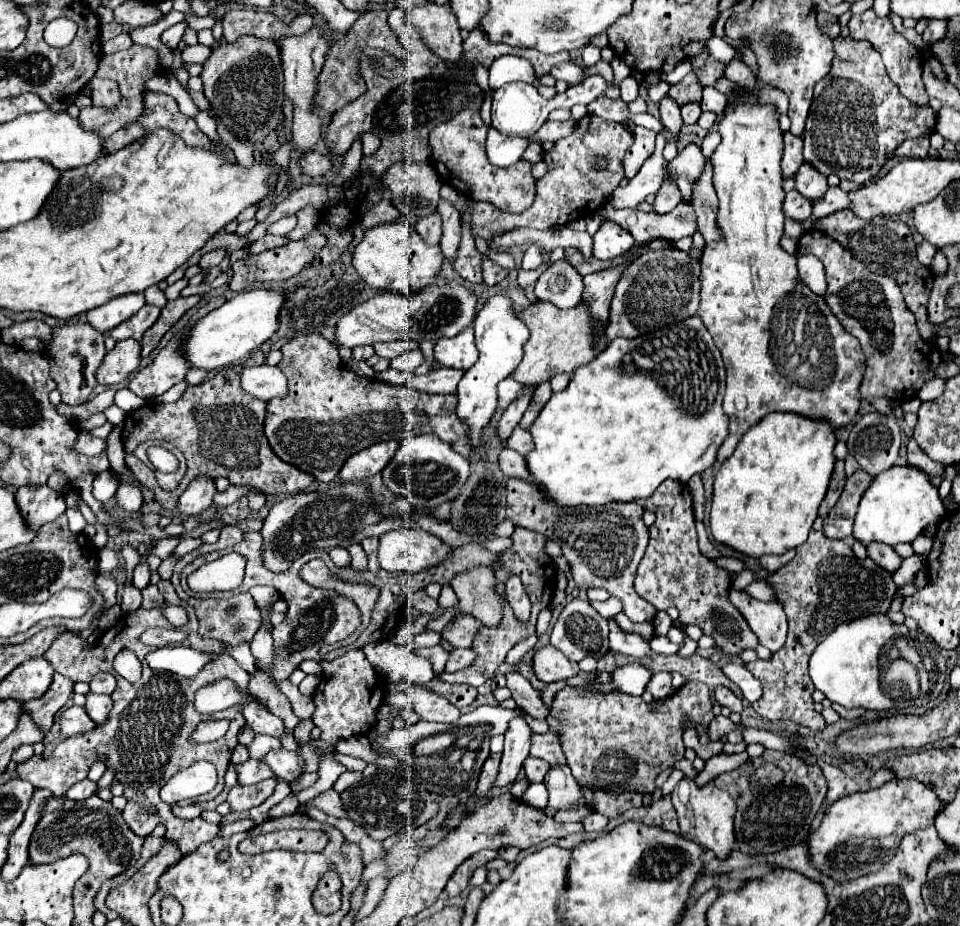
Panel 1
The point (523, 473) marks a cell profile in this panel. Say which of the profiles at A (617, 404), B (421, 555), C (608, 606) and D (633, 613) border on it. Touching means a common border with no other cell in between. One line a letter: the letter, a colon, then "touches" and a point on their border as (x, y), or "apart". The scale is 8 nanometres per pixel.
A: touches (528, 468)
B: apart
C: apart
D: touches (520, 479)

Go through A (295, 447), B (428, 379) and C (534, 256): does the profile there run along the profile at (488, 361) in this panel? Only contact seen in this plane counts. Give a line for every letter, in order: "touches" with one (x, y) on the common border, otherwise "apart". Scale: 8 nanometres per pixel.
A: touches (462, 419)
B: touches (459, 382)
C: apart

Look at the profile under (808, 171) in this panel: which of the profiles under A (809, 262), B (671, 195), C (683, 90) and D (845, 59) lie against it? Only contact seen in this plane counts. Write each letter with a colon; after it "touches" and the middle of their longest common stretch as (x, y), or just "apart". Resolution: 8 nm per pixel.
A: apart
B: apart
C: apart
D: touches (816, 168)

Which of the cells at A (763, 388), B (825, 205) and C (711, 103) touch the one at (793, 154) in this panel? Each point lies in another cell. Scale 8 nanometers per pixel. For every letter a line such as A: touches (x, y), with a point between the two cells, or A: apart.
A: touches (781, 156)
B: apart
C: apart

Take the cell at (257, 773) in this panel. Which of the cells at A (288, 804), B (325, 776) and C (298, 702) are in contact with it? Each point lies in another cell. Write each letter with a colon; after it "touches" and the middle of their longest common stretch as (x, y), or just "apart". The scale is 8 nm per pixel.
A: apart
B: apart
C: apart

